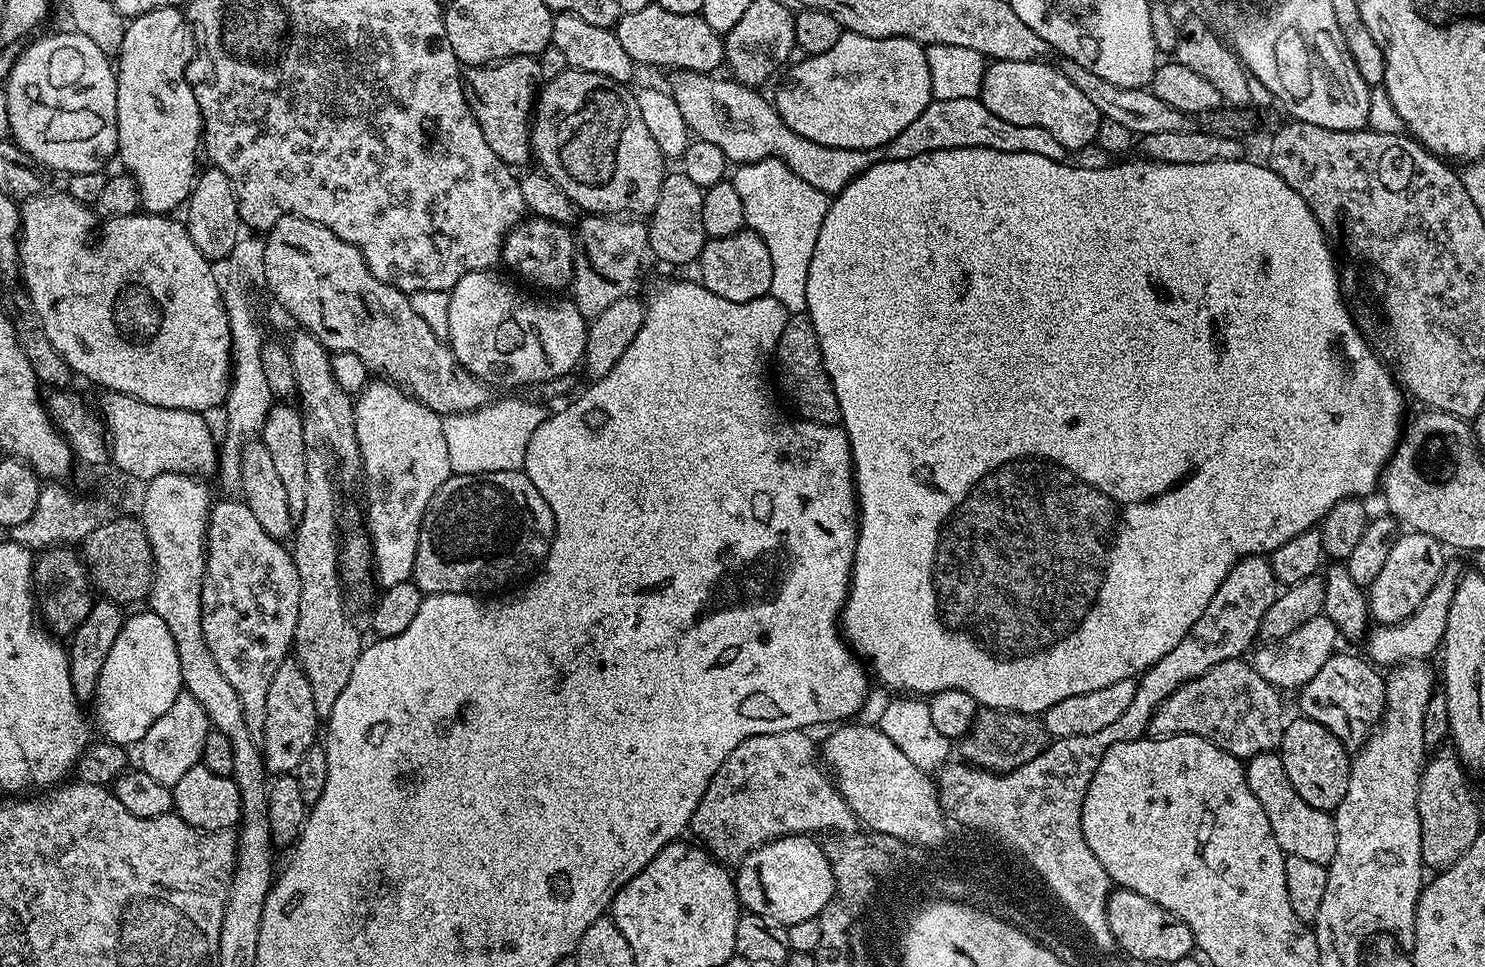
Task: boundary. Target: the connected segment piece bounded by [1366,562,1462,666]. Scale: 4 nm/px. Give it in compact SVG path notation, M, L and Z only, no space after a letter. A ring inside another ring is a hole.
M1452 562L1445 563L1444 573L1434 582L1434 590L1426 594L1422 606L1410 618L1406 618L1400 624L1382 624L1373 627L1366 637L1368 652L1366 656L1373 665L1388 664L1387 666L1399 666L1413 662L1425 661L1432 651L1441 647L1444 639L1442 621L1448 616L1448 607L1454 598L1456 584L1462 575L1462 568Z

